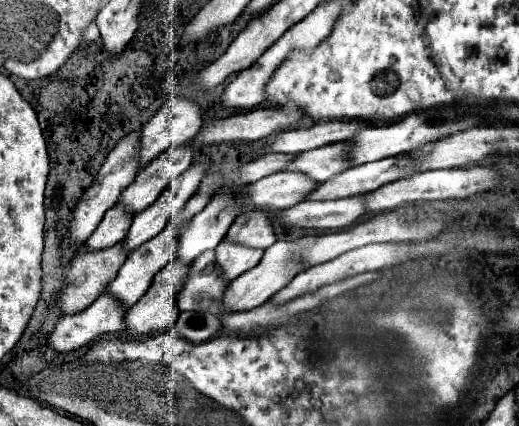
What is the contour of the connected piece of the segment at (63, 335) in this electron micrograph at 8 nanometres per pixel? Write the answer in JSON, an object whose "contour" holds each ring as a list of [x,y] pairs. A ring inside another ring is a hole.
{"contour":[[[102,293],[92,305],[74,315],[64,315],[50,333],[50,345],[64,353],[80,349],[102,335],[124,329],[124,311],[108,293]]]}

